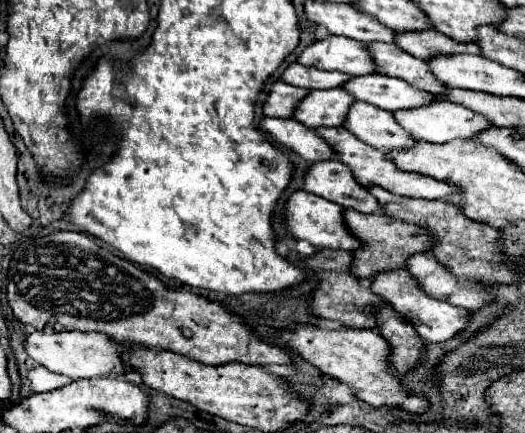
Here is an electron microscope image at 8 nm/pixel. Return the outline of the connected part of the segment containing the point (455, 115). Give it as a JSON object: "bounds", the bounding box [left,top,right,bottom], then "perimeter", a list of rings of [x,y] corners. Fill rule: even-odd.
{"bounds":[393,102,491,142],"perimeter":[[[431,102],[429,106],[419,106],[419,108],[411,108],[411,110],[395,110],[393,112],[397,124],[407,130],[415,140],[425,140],[425,142],[449,142],[455,138],[471,138],[477,132],[485,130],[491,126],[489,120],[481,118],[479,114],[473,114],[469,108],[461,106],[461,104],[453,104],[453,102]]]}

